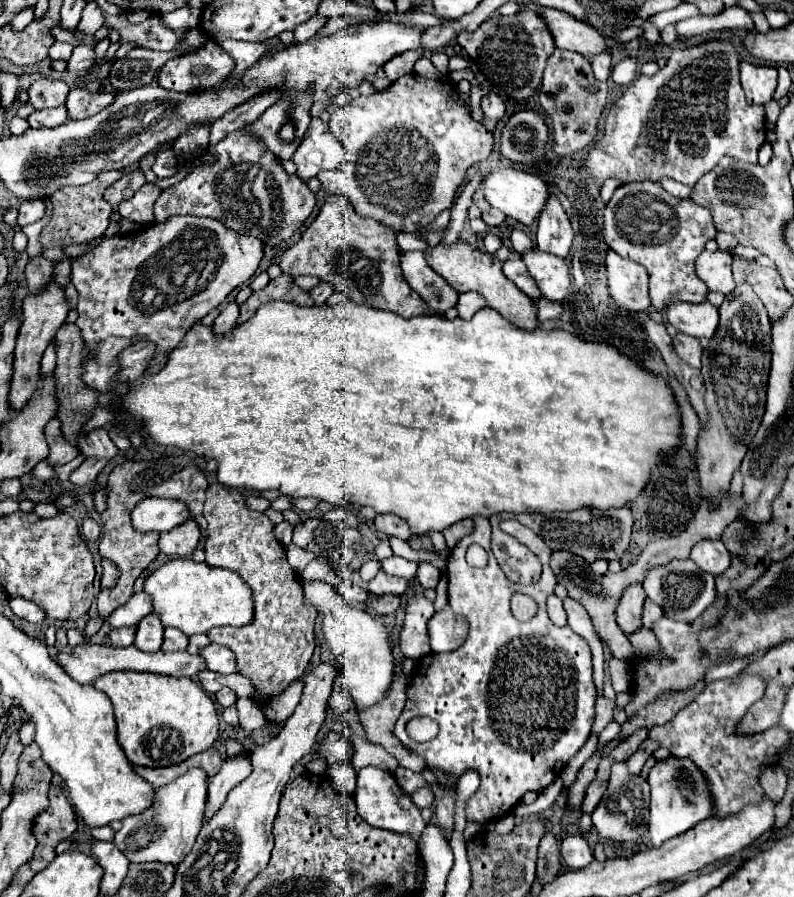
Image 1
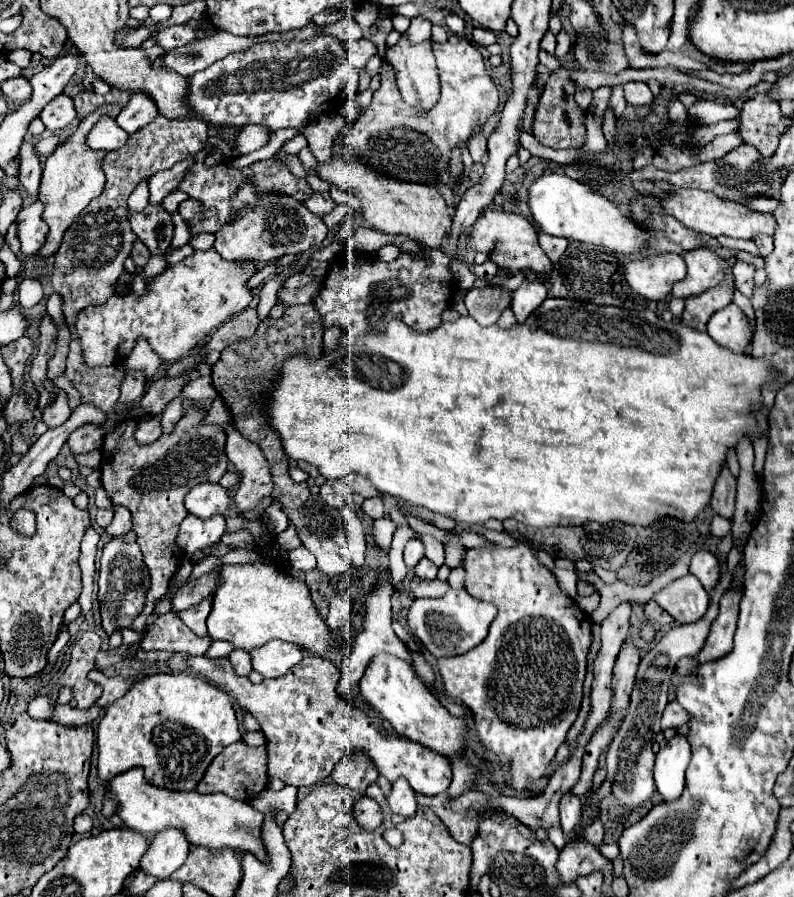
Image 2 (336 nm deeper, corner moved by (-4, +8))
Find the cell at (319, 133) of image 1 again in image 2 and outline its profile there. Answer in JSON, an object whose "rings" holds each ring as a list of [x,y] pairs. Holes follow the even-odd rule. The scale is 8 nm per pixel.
{"rings":[[[313,192],[307,200],[305,200],[305,206],[317,214],[317,216],[323,216],[327,212],[331,212],[337,204],[331,200],[331,196],[327,192]]]}

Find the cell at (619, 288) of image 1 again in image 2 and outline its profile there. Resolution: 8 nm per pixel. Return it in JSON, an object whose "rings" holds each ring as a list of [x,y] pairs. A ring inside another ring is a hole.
{"rings":[[[679,254],[647,256],[641,260],[631,260],[623,266],[623,276],[627,284],[649,300],[663,300],[675,282],[683,280],[687,274],[685,260]]]}

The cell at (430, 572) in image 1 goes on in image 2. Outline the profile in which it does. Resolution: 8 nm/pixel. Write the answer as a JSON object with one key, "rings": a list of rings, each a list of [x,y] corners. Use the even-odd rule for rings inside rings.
{"rings":[[[423,558],[423,560],[421,560],[413,570],[415,570],[415,574],[417,574],[419,578],[435,580],[435,578],[437,578],[437,570],[439,570],[439,568],[437,568],[429,558]]]}

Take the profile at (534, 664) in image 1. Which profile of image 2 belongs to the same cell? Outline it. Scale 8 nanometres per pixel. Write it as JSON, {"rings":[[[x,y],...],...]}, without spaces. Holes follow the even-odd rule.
{"rings":[[[517,542],[513,548],[499,544],[467,548],[463,568],[465,590],[477,600],[495,604],[497,616],[489,626],[487,638],[479,646],[459,656],[437,658],[437,668],[447,698],[461,700],[473,712],[481,744],[493,754],[509,758],[511,788],[515,792],[527,792],[533,782],[545,776],[547,764],[565,742],[567,730],[579,714],[587,672],[587,648],[591,644],[591,622],[569,596],[563,596],[551,570],[539,564],[535,550],[525,542]]]}

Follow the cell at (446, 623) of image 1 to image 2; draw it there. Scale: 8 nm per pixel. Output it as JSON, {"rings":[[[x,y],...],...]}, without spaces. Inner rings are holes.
{"rings":[[[449,588],[441,598],[421,598],[415,600],[407,614],[409,630],[433,656],[457,656],[475,648],[489,630],[489,622],[495,618],[497,608],[489,602],[479,602],[467,594],[465,588]]]}

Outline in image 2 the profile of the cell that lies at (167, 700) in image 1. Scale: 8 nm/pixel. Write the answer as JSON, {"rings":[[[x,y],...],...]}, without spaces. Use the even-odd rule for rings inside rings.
{"rings":[[[189,672],[153,674],[153,676],[143,676],[135,680],[133,686],[125,692],[125,696],[121,696],[119,700],[107,706],[105,718],[101,718],[97,734],[99,734],[97,748],[99,748],[99,778],[101,780],[109,780],[111,776],[125,772],[127,768],[143,766],[145,778],[151,784],[171,788],[171,790],[183,790],[183,792],[195,790],[195,784],[199,782],[199,778],[203,776],[211,760],[225,746],[241,738],[235,710],[231,706],[229,696],[217,686]]]}

